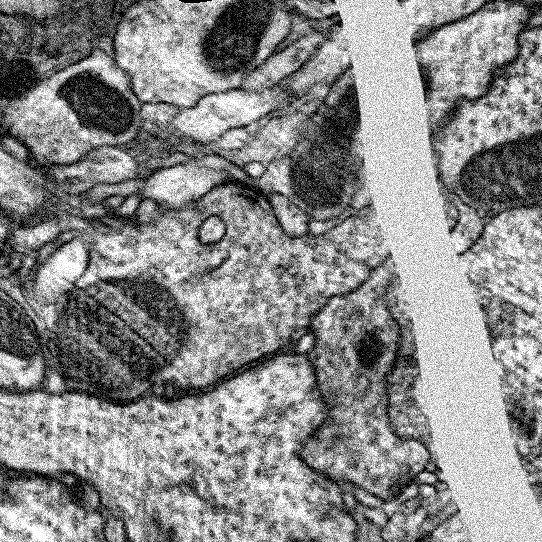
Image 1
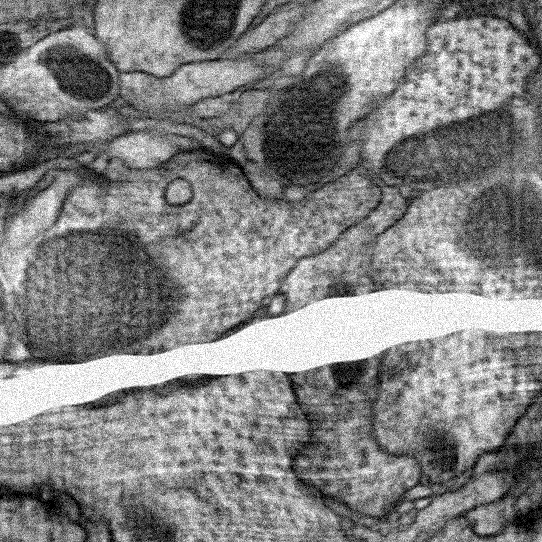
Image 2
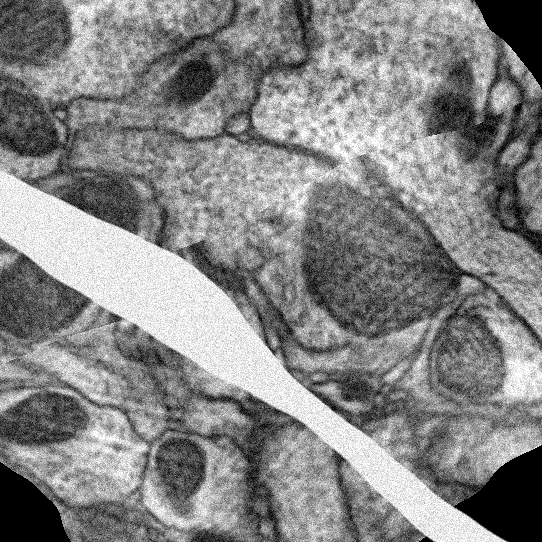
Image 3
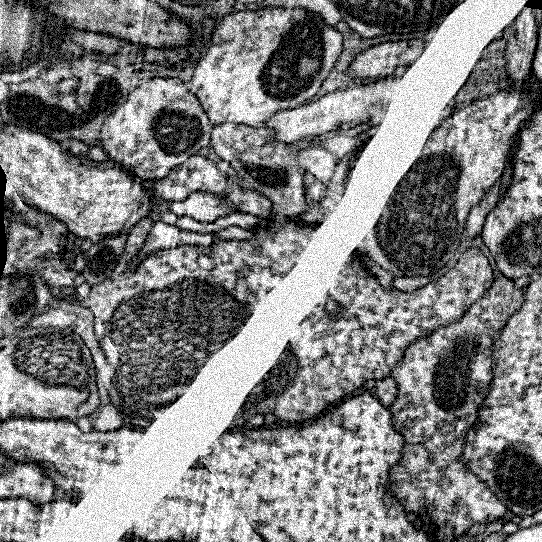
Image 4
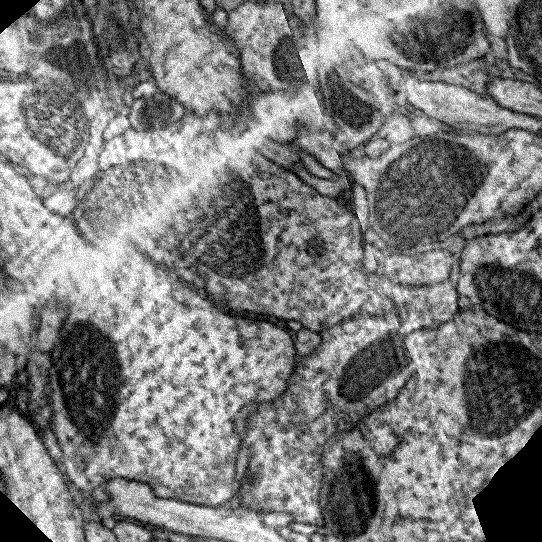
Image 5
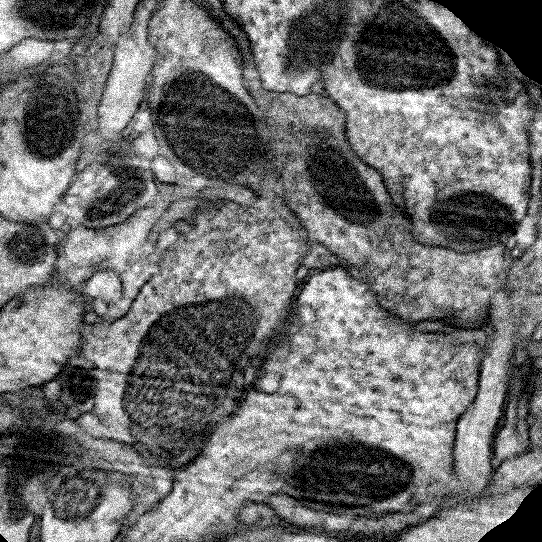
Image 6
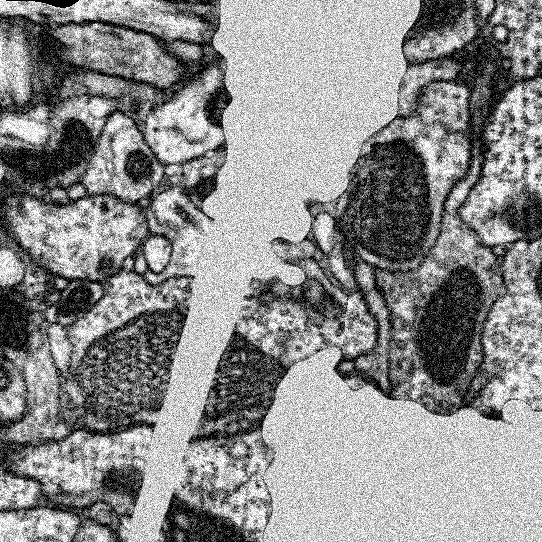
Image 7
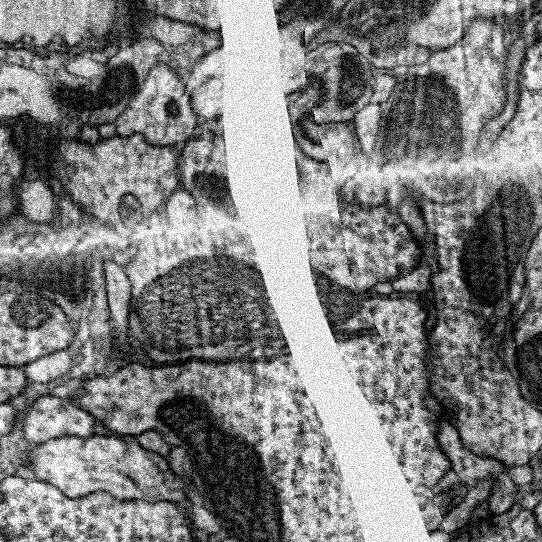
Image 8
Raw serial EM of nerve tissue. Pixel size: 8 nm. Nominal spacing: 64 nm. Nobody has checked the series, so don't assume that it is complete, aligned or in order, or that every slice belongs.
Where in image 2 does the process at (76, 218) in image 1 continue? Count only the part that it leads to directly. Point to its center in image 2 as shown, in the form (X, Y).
(43, 211)

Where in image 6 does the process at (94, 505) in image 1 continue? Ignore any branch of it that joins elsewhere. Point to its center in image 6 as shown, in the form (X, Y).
(253, 514)

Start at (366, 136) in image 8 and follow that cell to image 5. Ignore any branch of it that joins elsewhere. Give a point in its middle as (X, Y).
(374, 148)

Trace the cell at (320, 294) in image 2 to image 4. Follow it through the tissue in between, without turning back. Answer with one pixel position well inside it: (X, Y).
(445, 378)

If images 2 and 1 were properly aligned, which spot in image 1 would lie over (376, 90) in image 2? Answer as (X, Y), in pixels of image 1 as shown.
(460, 97)

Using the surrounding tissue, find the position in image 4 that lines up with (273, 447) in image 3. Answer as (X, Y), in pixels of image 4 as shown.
(124, 197)

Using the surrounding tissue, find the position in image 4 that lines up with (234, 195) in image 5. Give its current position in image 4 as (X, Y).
(206, 294)

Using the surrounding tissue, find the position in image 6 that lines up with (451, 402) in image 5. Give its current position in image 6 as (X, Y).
(419, 103)

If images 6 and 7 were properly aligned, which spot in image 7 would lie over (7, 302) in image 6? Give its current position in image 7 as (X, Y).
(93, 194)

